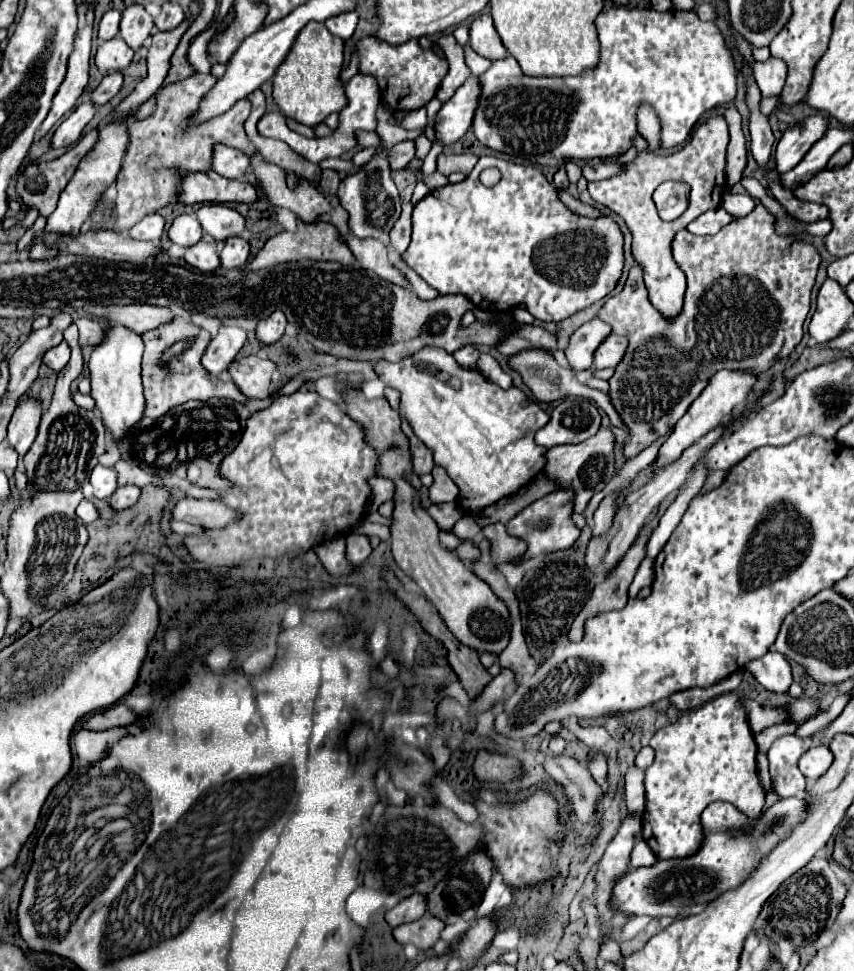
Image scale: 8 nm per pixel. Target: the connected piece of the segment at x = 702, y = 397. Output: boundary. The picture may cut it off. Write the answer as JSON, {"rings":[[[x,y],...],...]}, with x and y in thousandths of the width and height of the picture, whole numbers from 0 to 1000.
{"rings":[[[844,381],[842,385],[837,385],[833,389],[833,393],[828,395],[828,402],[823,402],[823,406],[819,406],[819,410],[802,424],[802,428],[790,437],[783,451],[774,457],[772,470],[762,478],[762,488],[769,488],[776,480],[790,476],[800,468],[800,463],[804,463],[809,457],[814,457],[814,453],[819,453],[821,449],[826,449],[835,441],[840,441],[844,435],[849,435],[849,430],[854,430],[861,420],[870,418],[870,414],[875,412],[875,406],[882,400],[884,391],[886,389],[882,385],[865,385],[865,383],[854,383],[854,381]]]}

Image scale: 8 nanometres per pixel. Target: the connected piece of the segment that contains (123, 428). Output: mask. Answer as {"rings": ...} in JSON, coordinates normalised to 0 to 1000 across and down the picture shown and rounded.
{"rings":[[[132,336],[125,348],[109,360],[104,371],[107,381],[107,408],[114,414],[114,422],[118,424],[121,439],[130,445],[135,455],[163,439],[170,424],[167,410],[167,393],[165,393],[165,367],[167,367],[167,350],[163,344],[146,336]]]}

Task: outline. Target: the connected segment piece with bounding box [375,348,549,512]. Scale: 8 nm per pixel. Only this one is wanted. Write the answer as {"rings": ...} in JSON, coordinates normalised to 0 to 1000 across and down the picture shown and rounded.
{"rings":[[[495,358],[493,363],[465,375],[441,373],[439,383],[453,398],[460,398],[470,404],[472,430],[477,430],[484,445],[507,465],[509,478],[519,480],[537,501],[537,521],[544,527],[566,525],[584,513],[608,507],[608,503],[612,503],[624,492],[624,488],[636,482],[638,461],[626,457],[626,445],[641,437],[643,428],[631,420],[629,414],[617,410],[610,400],[601,398],[589,402],[573,393],[563,383],[542,381],[528,365],[514,358]]]}

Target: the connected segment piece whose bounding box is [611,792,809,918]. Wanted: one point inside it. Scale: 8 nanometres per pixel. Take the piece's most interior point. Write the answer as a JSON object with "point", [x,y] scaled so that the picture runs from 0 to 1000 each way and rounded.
{"point":[854,880]}

